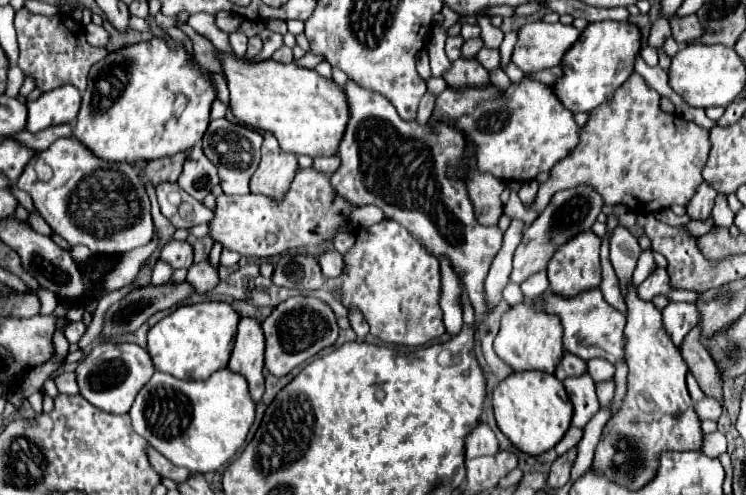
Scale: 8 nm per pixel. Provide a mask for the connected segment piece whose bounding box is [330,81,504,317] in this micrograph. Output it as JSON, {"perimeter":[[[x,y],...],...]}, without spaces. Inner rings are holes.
{"perimeter":[[[348,81],[344,85],[348,105],[350,105],[350,121],[346,127],[346,135],[340,143],[340,159],[342,165],[340,169],[330,177],[334,189],[338,195],[348,199],[354,205],[376,205],[384,211],[384,215],[402,227],[410,231],[414,239],[422,243],[422,247],[434,255],[436,259],[446,257],[450,261],[452,271],[462,277],[464,289],[480,317],[486,315],[486,305],[484,305],[484,279],[490,269],[490,263],[494,255],[498,253],[498,247],[502,245],[502,235],[504,231],[496,227],[486,227],[478,223],[472,201],[468,197],[466,185],[462,179],[448,177],[448,169],[458,169],[464,159],[464,135],[446,125],[446,123],[426,123],[420,125],[418,121],[404,121],[400,115],[396,115],[394,105],[388,103],[380,93],[362,89],[354,81]]]}

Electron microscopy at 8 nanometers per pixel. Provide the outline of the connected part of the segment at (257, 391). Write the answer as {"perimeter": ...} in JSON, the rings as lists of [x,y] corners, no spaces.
{"perimeter":[[[248,317],[240,321],[228,369],[242,373],[248,381],[252,401],[258,403],[264,395],[264,333],[258,321]]]}

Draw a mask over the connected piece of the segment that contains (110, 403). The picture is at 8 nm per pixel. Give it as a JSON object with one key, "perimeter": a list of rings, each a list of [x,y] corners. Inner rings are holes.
{"perimeter":[[[102,343],[96,345],[76,367],[80,395],[94,407],[108,413],[128,413],[138,391],[154,375],[154,365],[146,349],[134,343]]]}

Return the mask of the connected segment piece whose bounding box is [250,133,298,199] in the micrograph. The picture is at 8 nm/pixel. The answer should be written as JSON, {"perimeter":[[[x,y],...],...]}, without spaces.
{"perimeter":[[[264,135],[262,145],[262,161],[250,181],[252,193],[262,193],[272,199],[280,199],[288,185],[292,183],[298,171],[298,157],[294,153],[284,153],[278,147],[274,135]]]}

